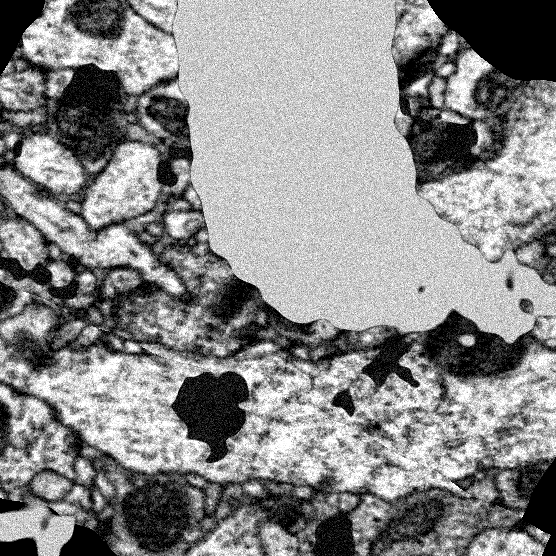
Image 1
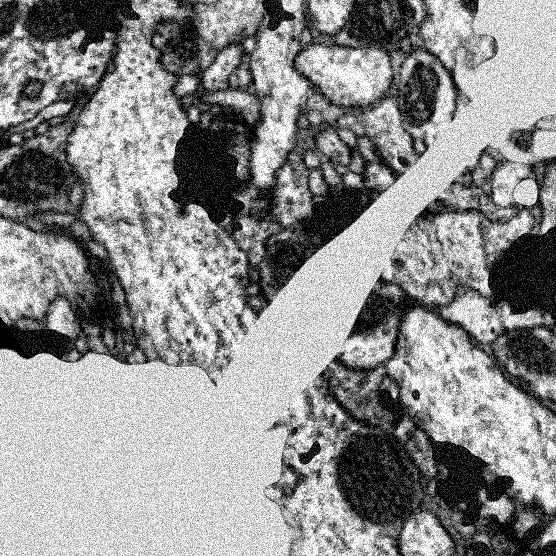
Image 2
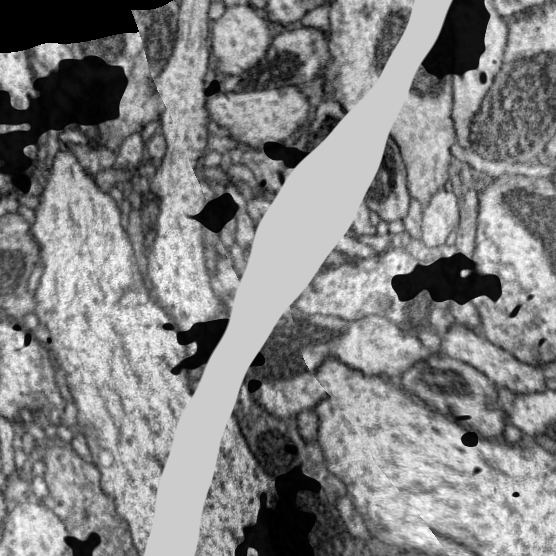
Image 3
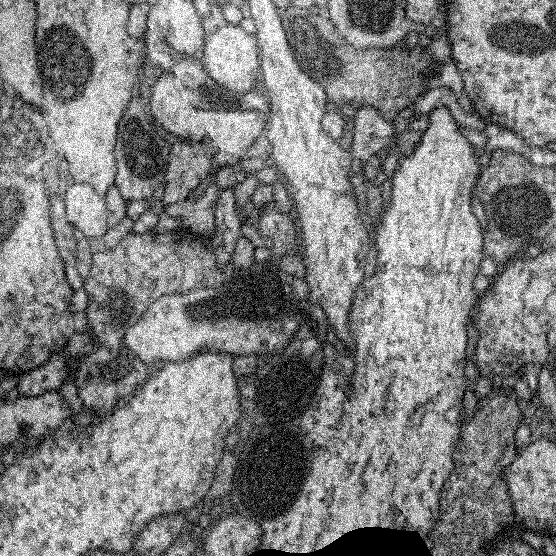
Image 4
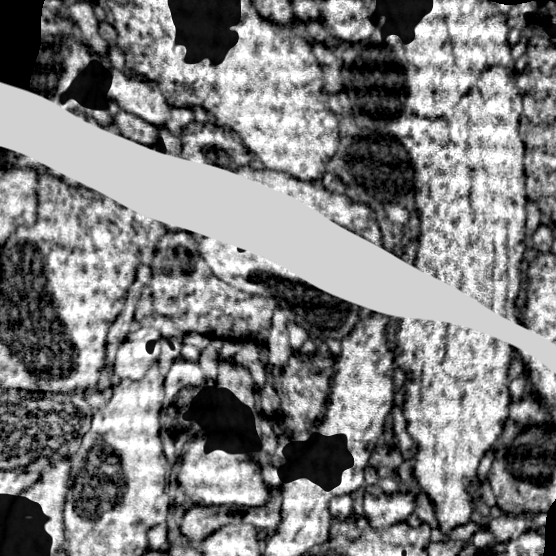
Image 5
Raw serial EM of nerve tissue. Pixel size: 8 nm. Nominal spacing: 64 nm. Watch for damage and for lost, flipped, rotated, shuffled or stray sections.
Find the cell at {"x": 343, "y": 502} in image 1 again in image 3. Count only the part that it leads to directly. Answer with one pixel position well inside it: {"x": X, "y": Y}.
{"x": 81, "y": 447}

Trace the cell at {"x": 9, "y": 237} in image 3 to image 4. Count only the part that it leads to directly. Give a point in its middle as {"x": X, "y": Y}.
{"x": 522, "y": 204}

